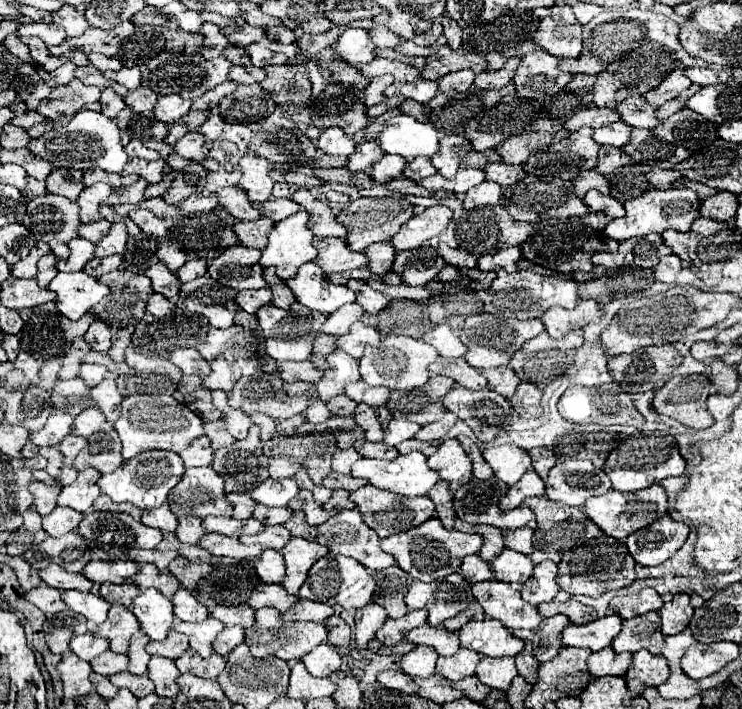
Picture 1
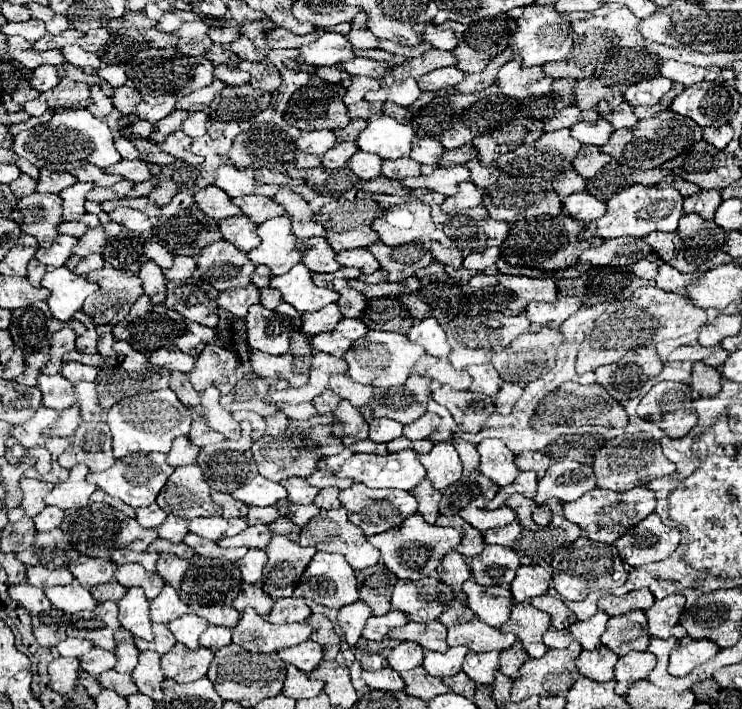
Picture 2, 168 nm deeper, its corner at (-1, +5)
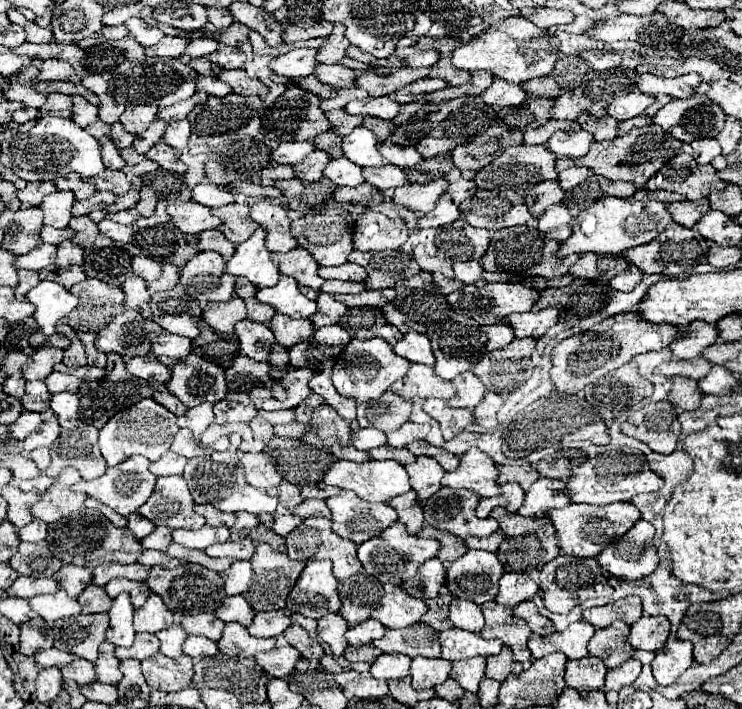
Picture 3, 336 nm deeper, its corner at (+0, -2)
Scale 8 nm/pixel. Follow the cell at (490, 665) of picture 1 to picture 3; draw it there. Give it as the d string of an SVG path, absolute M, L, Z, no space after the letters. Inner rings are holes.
M472 657L472 659L464 659L464 661L454 661L450 677L456 679L466 691L476 693L480 681L484 679L484 671L486 671L486 659Z

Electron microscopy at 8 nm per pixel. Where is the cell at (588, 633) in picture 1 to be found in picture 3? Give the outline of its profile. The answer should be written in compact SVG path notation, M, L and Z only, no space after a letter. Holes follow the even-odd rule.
M578 621L572 623L568 629L546 635L546 637L530 637L528 641L528 649L532 651L532 657L540 659L546 657L550 653L564 653L568 659L582 659L588 655L588 641L590 637L596 633L596 629L586 623L586 621Z

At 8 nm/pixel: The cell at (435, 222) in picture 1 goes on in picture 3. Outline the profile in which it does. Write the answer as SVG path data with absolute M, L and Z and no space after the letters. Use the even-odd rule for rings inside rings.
M366 211L354 229L354 249L358 251L396 251L408 241L408 227L402 217L390 219L384 213Z

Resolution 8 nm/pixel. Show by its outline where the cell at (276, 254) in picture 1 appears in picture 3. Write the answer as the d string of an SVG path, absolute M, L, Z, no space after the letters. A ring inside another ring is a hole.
M256 229L250 239L236 247L236 253L226 263L226 273L250 279L258 289L278 283L280 273L272 261L270 249L266 249L266 231Z

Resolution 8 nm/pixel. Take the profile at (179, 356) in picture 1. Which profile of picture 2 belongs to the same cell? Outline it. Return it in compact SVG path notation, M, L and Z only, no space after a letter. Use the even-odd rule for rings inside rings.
M163 346L155 352L149 354L149 362L153 366L163 366L167 370L179 370L179 372L189 372L193 370L193 356L179 352L175 346Z

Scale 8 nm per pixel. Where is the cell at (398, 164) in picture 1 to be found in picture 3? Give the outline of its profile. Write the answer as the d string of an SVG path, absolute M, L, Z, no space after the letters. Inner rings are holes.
M346 157L332 159L332 163L324 169L324 175L326 175L328 179L332 179L336 185L358 187L358 185L364 183L362 167L360 167L360 165L352 165L352 161L346 159Z

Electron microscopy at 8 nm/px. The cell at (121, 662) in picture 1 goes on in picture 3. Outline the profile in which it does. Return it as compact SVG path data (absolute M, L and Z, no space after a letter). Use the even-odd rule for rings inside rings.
M74 659L70 665L62 667L62 677L68 681L76 681L78 685L88 685L88 683L94 683L96 681L96 675L94 675L94 663L86 661L86 659Z

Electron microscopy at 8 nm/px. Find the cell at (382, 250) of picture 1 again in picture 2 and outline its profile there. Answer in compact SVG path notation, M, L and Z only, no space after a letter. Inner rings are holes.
M365 248L339 252L335 256L335 260L339 262L339 266L355 266L355 268L359 268L363 274L373 274L375 270L379 270L379 262L375 262L375 256L367 254Z

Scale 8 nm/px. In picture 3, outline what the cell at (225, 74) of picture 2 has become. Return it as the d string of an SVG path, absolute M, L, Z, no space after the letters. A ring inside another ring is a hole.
M198 77L196 79L196 83L198 83L198 91L206 91L208 95L216 95L216 97L222 97L222 95L228 95L232 89L230 89L230 85L226 85L224 81L220 83L218 81L218 77Z

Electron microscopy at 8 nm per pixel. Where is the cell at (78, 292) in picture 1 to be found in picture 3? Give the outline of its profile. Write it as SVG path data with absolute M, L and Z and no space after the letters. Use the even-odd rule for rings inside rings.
M40 281L28 295L28 301L36 305L36 321L44 335L56 333L56 323L78 307L80 297L72 295L56 281Z

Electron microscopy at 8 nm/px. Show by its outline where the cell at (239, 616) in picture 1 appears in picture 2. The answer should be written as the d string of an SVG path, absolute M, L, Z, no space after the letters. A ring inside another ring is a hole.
M223 604L223 606L199 606L195 610L195 614L205 618L211 626L233 628L239 622L239 612L229 604Z

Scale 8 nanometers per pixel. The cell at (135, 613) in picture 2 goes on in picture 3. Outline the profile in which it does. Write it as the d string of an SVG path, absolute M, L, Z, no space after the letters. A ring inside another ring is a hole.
M120 593L114 603L112 609L108 611L110 617L110 627L106 631L106 639L114 645L124 645L130 647L134 643L134 627L132 627L132 617L134 617L134 605L130 601L128 593Z

